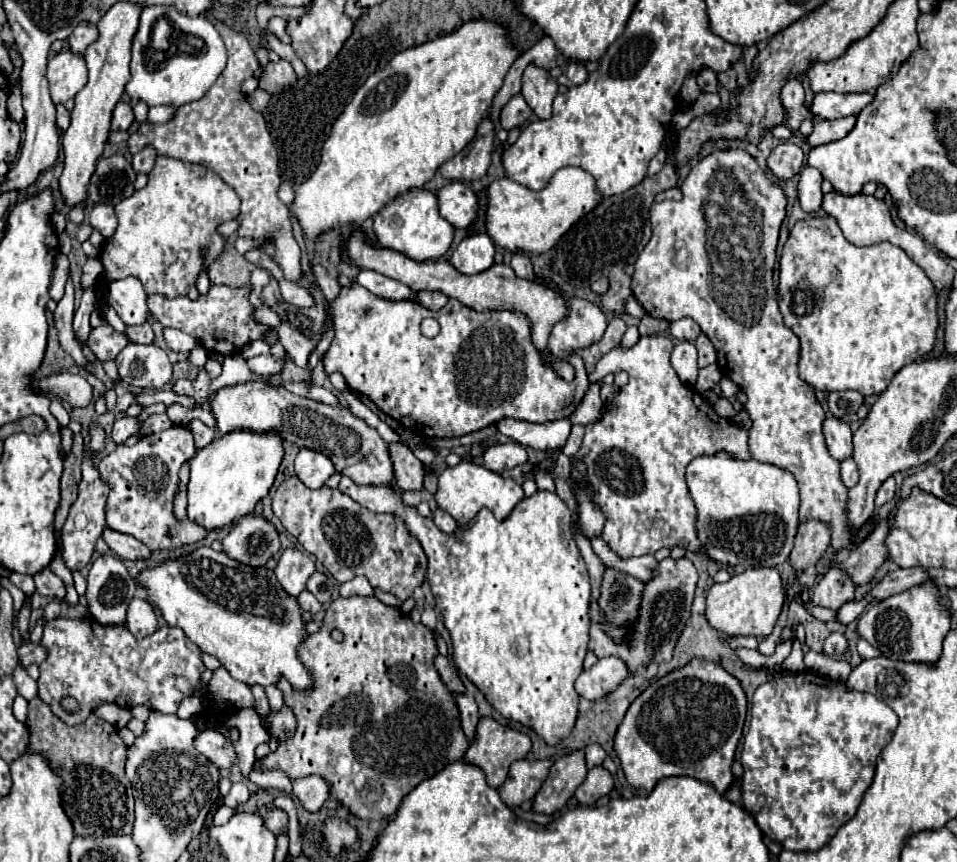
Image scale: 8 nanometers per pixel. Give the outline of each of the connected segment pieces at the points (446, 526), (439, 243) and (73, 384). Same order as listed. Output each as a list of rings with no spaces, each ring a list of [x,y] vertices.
[[[437,509],[437,511],[433,513],[433,521],[435,521],[435,525],[437,525],[441,531],[445,531],[445,533],[453,533],[453,531],[457,529],[455,519],[453,519],[447,511],[443,511],[443,509]]]
[[[411,189],[399,195],[393,203],[385,205],[373,217],[373,229],[377,235],[377,243],[381,247],[399,251],[415,261],[439,259],[441,255],[447,253],[453,241],[453,227],[439,215],[435,193],[425,191],[425,189]]]
[[[57,373],[47,379],[35,381],[35,387],[43,393],[55,393],[57,397],[61,397],[73,407],[87,407],[93,399],[93,387],[81,375]]]

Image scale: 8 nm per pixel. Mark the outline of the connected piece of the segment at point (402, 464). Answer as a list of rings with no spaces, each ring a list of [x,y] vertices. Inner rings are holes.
[[[389,443],[389,455],[393,461],[393,475],[397,481],[397,487],[401,491],[411,491],[423,489],[423,463],[415,457],[415,453],[403,445],[403,443]]]

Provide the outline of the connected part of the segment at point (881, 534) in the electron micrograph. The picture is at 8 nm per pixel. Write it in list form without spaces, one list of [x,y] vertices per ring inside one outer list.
[[[887,517],[857,549],[853,549],[849,553],[849,557],[843,563],[839,563],[839,567],[851,577],[855,587],[869,583],[873,579],[875,571],[879,569],[879,565],[887,559],[885,537],[891,529],[891,523],[893,523],[893,519]]]

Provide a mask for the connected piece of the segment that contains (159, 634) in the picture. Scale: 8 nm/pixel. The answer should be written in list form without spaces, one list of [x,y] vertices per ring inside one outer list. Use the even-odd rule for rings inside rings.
[[[89,617],[73,621],[55,619],[45,625],[41,645],[47,647],[49,657],[39,665],[39,697],[67,725],[83,723],[91,709],[101,703],[117,703],[121,707],[147,705],[149,709],[175,713],[179,697],[193,693],[199,675],[205,671],[201,661],[203,651],[193,645],[179,627],[169,625],[159,627],[149,637],[135,639],[125,625],[101,625]],[[63,695],[77,699],[79,709],[75,713],[67,713],[61,707]],[[159,699],[169,703],[159,703]]]

